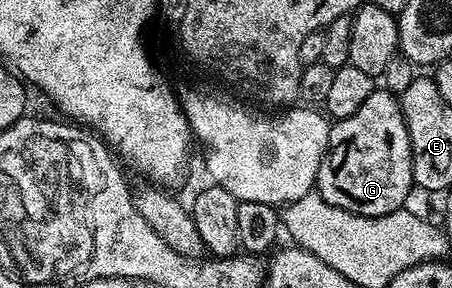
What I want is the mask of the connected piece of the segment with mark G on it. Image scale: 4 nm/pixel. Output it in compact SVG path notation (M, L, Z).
M380 87L376 92L346 119L335 122L328 131L328 150L324 153L322 163L318 167L315 192L334 207L342 207L351 213L363 217L381 217L404 207L406 195L413 192L412 180L412 144L406 127L406 119L400 110L400 103L395 93Z

